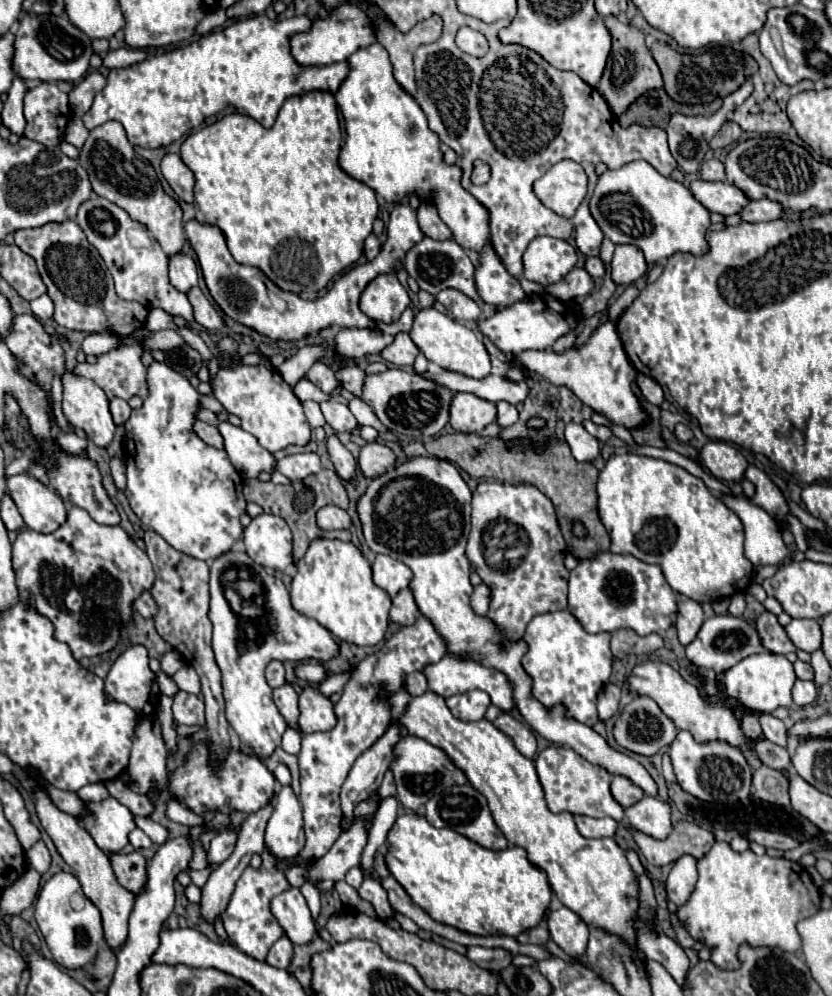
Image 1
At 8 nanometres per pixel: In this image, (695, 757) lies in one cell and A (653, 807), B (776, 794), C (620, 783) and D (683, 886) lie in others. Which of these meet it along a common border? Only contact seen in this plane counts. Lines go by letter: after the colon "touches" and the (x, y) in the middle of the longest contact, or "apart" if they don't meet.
A: apart
B: touches (751, 783)
C: apart
D: apart

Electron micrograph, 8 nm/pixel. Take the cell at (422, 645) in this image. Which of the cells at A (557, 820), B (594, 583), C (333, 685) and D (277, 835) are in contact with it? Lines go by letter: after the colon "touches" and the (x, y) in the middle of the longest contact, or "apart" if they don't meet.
A: touches (390, 704)
B: apart
C: touches (347, 681)
D: touches (303, 824)

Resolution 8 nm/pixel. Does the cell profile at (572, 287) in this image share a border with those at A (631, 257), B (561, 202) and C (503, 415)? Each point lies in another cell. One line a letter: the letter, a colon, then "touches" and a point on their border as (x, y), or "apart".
A: apart
B: apart
C: apart

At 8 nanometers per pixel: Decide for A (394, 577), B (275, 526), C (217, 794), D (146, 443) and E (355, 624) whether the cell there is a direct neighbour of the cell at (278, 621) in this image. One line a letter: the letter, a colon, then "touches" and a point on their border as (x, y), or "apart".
A: apart
B: touches (254, 560)
C: touches (250, 755)
D: touches (222, 555)
E: touches (310, 617)

